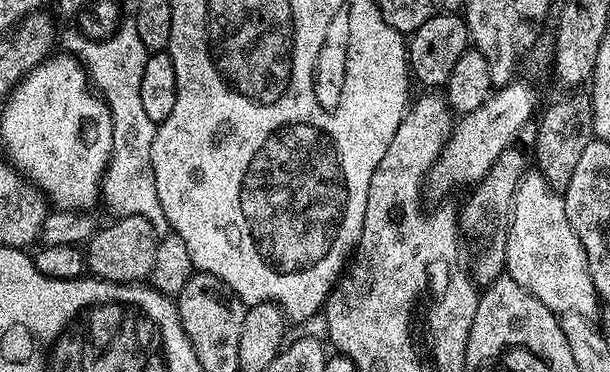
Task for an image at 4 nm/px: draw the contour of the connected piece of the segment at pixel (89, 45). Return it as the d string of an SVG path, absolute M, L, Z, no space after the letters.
M132 22L121 23L114 35L107 36L105 40L89 40L87 36L73 32L68 32L65 36L63 33L63 51L75 56L84 65L91 87L107 104L112 115L112 153L104 171L104 180L100 184L103 203L108 203L117 217L146 218L146 222L150 222L150 226L154 226L158 234L167 233L168 219L166 214L162 214L162 202L158 202L158 186L154 182L154 166L150 162L150 146L154 146L154 134L158 126L147 116L146 109L142 106L142 70L146 70L149 50L142 42L142 38L138 38L138 30Z

